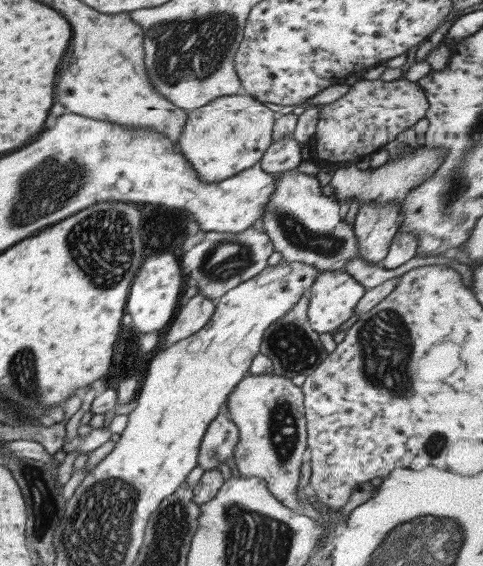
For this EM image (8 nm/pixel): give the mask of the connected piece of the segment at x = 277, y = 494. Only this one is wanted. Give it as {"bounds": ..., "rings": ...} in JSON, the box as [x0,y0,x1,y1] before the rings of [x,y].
{"bounds":[223,372,308,511],"rings":[[[248,372],[228,396],[223,409],[239,431],[233,456],[240,474],[266,480],[269,492],[276,499],[294,511],[299,510],[297,485],[301,477],[301,458],[308,448],[302,387],[275,372],[261,376]]]}

